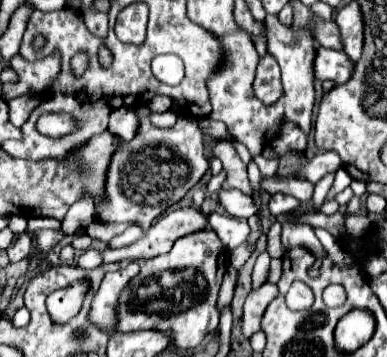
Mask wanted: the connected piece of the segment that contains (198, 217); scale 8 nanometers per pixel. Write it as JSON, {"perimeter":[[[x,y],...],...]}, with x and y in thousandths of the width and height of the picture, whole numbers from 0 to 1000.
{"perimeter":[[[463,583],[463,588],[432,594],[349,683],[323,689],[323,695],[266,700],[261,706],[266,734],[295,737],[313,734],[313,728],[344,728],[344,723],[401,723],[411,711],[437,706],[457,667],[525,644],[530,633],[535,633],[535,611],[504,583]]]}

